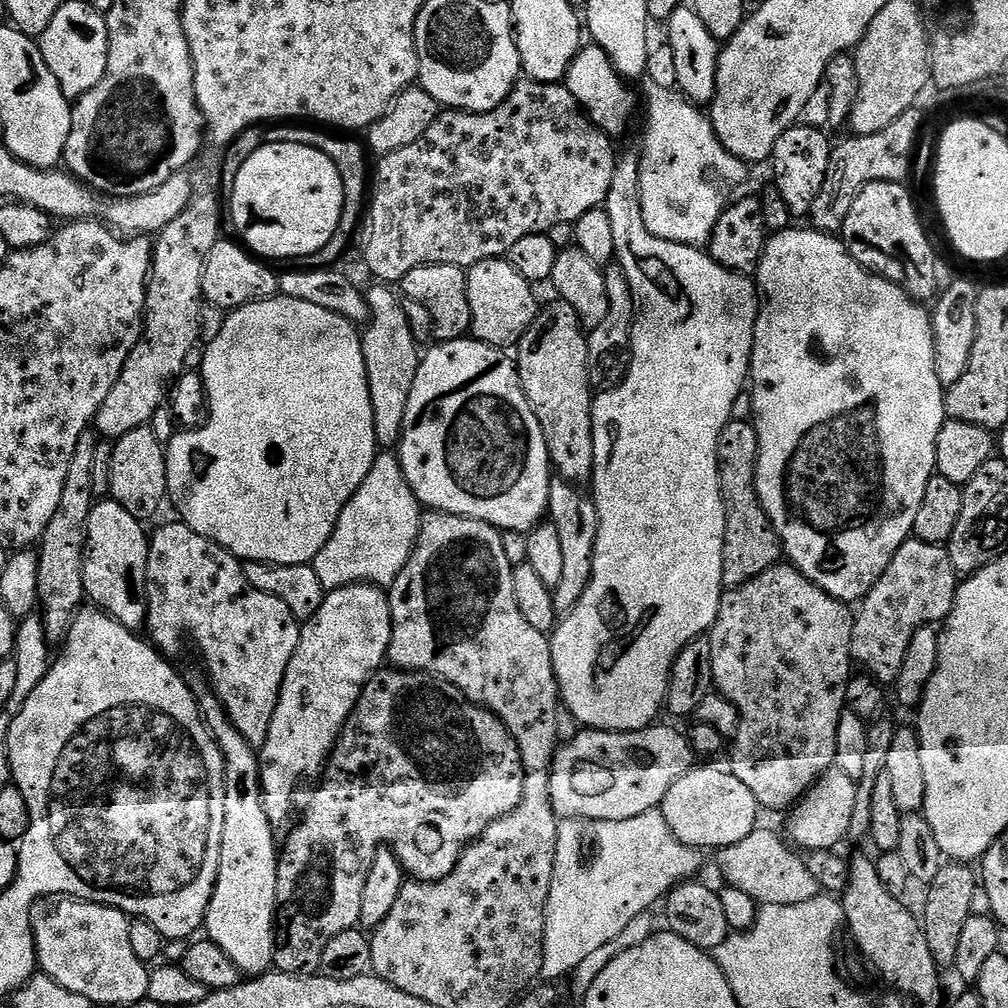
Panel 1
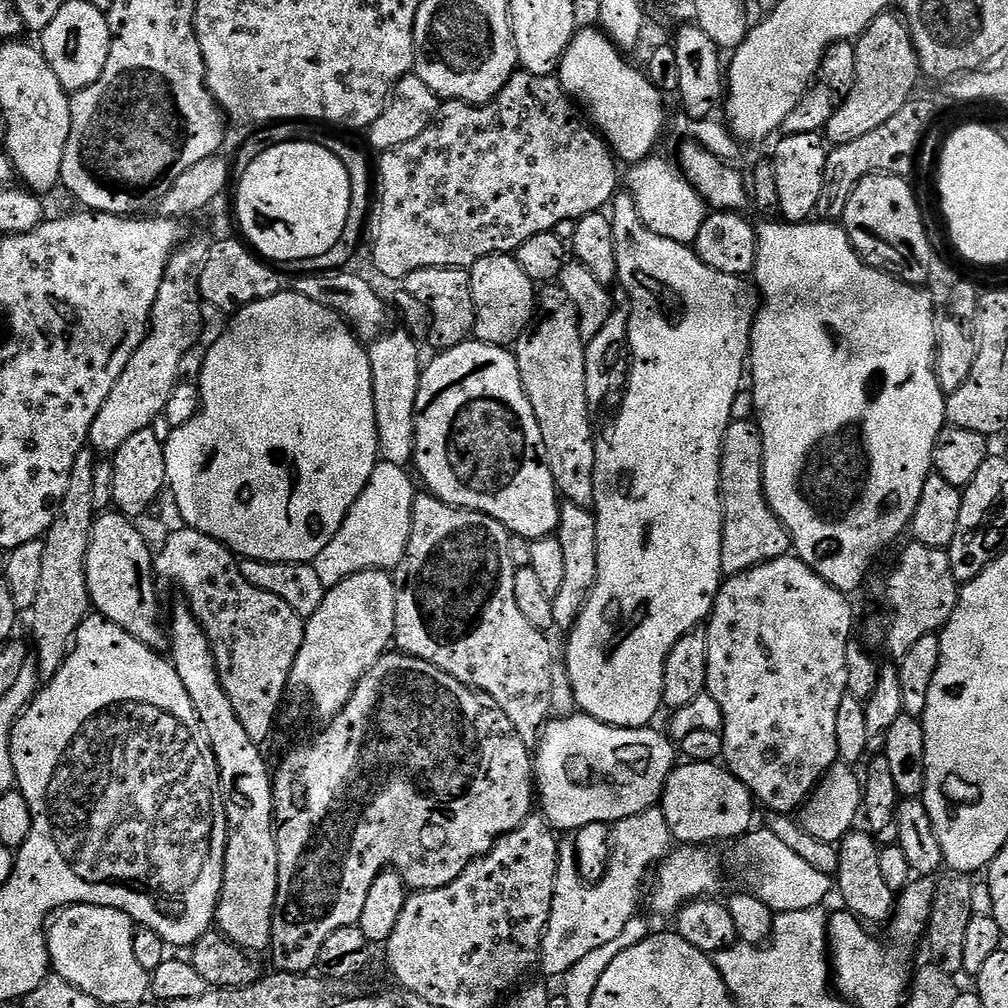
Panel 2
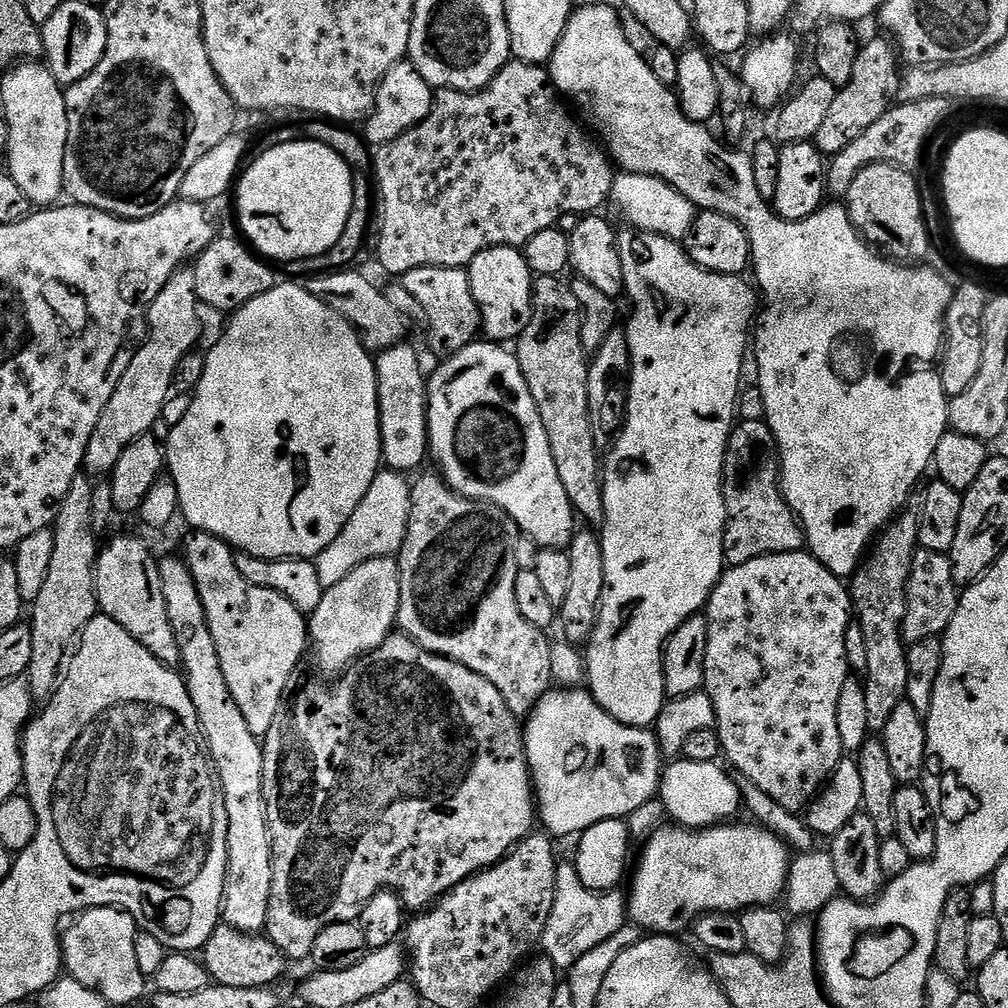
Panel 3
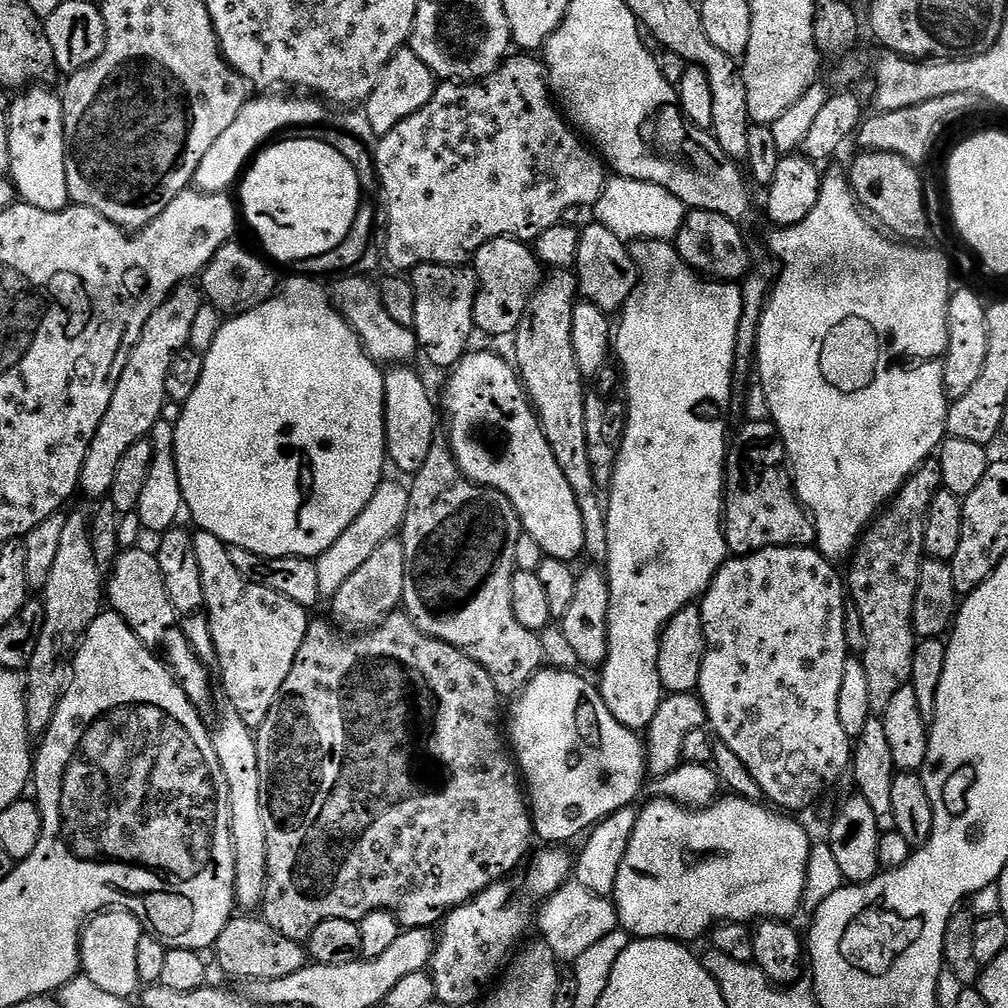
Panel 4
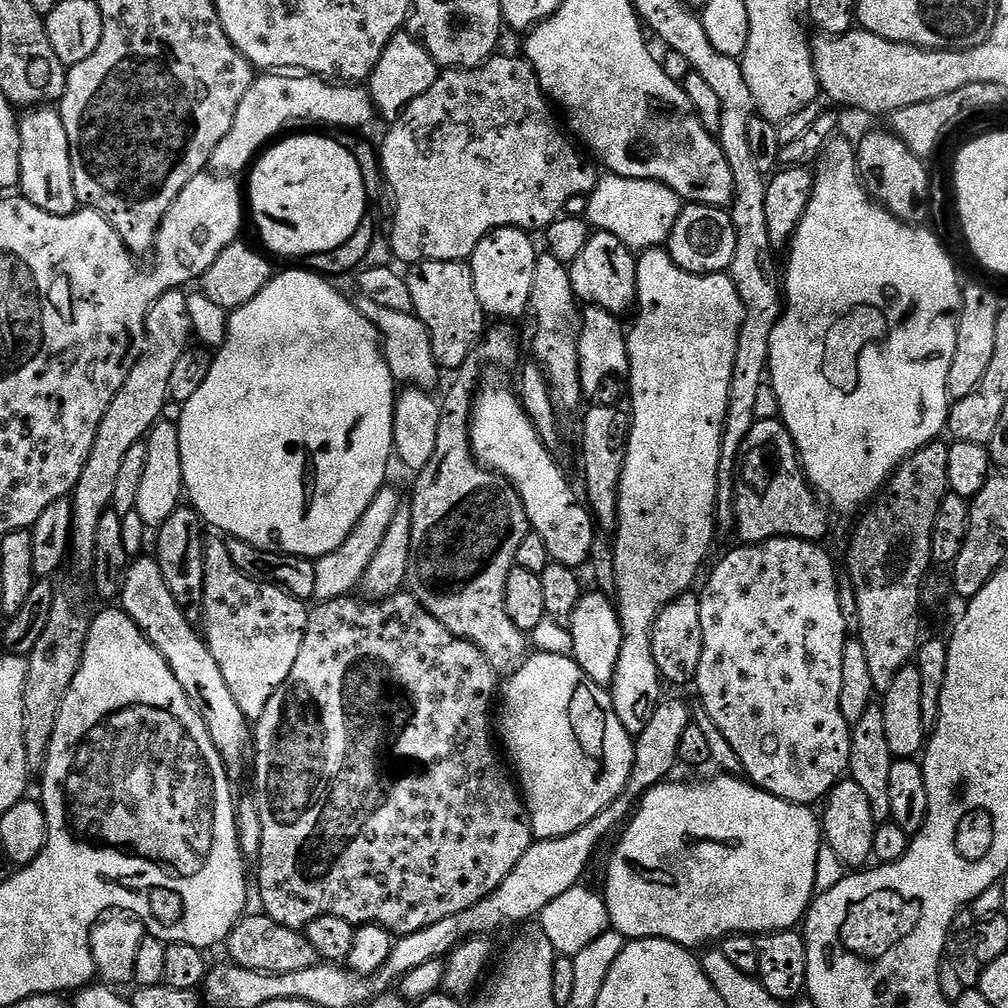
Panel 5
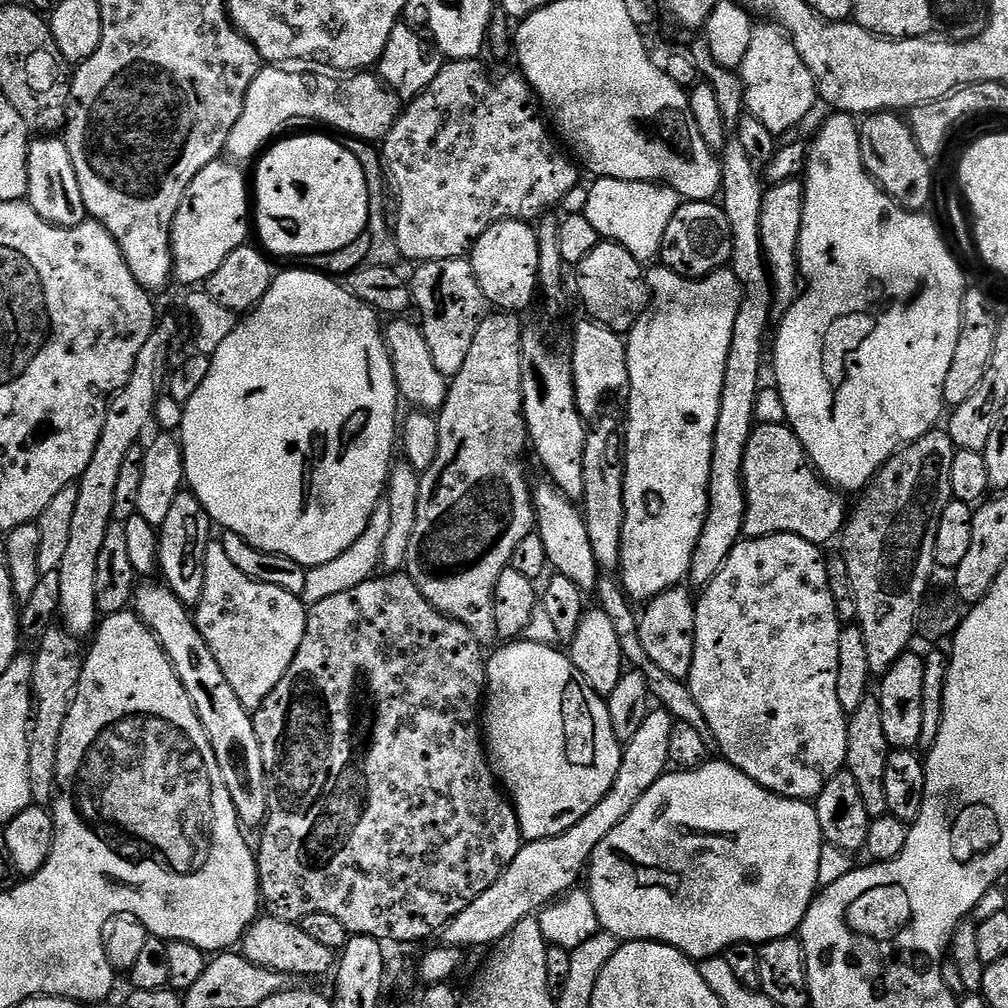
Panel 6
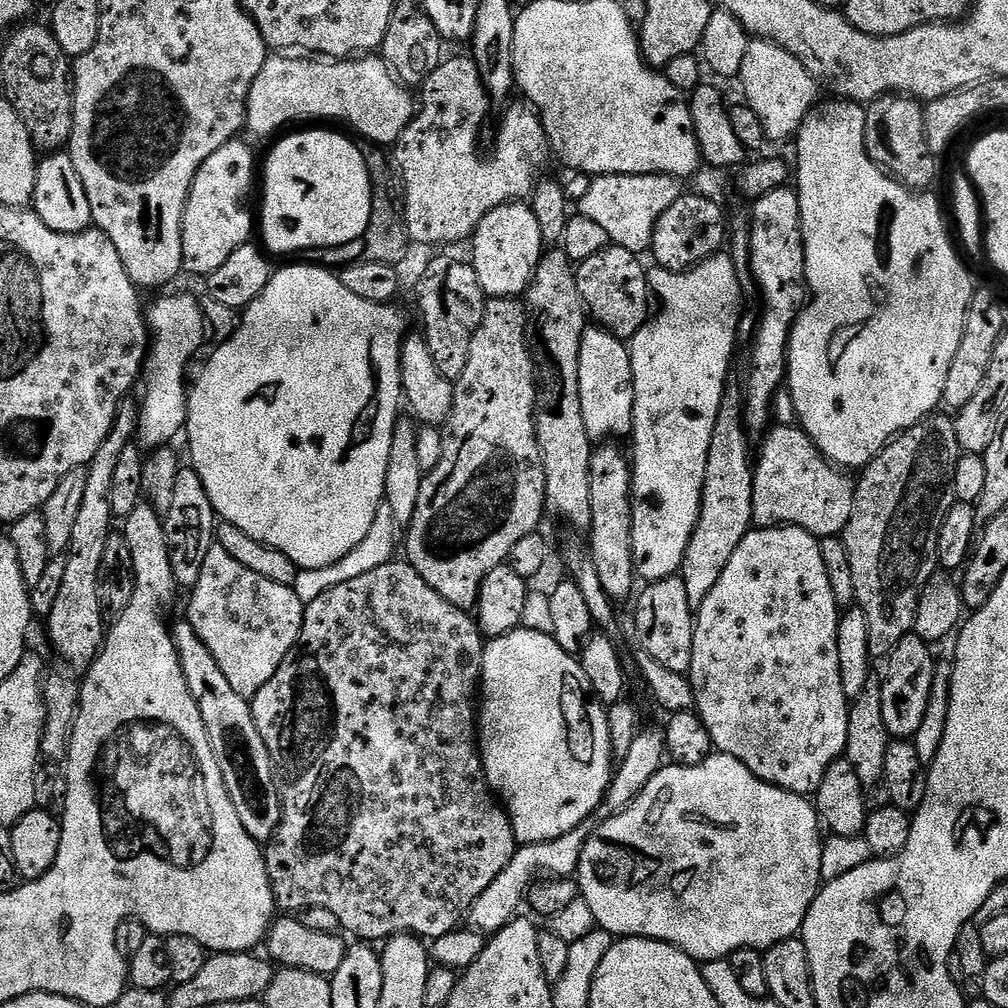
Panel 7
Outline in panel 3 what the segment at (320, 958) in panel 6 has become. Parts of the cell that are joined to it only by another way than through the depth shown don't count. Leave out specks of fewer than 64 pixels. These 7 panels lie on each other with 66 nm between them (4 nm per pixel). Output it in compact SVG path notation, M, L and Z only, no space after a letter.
M226 923L216 925L214 934L204 944L202 963L212 984L235 988L270 988L284 972L286 961L282 950L268 940L267 935L243 932Z

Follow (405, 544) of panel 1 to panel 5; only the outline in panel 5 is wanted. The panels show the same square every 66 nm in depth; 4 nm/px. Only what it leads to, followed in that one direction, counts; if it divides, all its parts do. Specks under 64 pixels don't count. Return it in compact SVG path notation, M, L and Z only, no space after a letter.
M385 486L378 494L374 494L374 502L366 506L366 514L362 514L362 518L358 518L358 526L350 530L350 538L346 538L338 550L315 561L314 597L317 601L337 600L340 596L357 591L360 579L366 574L366 566L370 566L374 554L378 554L378 546L382 546L382 538L386 538L386 530L390 530L390 522L394 522L394 514L401 506L402 500L392 486Z

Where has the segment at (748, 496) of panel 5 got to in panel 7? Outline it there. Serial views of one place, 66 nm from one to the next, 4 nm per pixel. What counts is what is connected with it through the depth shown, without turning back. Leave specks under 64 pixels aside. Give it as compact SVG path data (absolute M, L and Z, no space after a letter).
M799 426L773 427L764 438L752 478L753 525L801 528L817 538L839 537L850 522L850 514L854 514L856 480L827 460Z

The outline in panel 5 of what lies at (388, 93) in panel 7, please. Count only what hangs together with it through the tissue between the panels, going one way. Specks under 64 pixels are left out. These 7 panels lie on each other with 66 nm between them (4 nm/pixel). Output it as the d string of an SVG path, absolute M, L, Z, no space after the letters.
M260 74L253 79L250 90L246 90L246 98L238 102L234 126L230 126L230 134L226 134L212 151L210 168L216 174L236 174L232 172L240 172L244 167L245 171L257 159L261 149L281 135L279 132L288 123L324 123L335 130L360 130L356 128L366 127L377 116L367 87L345 86L311 74Z

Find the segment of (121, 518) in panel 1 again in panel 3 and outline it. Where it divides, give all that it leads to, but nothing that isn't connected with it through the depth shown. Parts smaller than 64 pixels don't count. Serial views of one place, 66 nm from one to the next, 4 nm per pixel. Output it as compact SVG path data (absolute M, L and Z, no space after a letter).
M116 536L108 545L99 549L96 558L96 597L100 603L99 611L108 616L122 630L126 630L158 662L162 662L170 669L180 668L180 651L178 650L178 640L174 638L174 630L170 626L170 618L166 618L166 598L162 598L162 578L160 577L160 565L157 557L152 557L152 552L140 540L135 540L132 536Z

